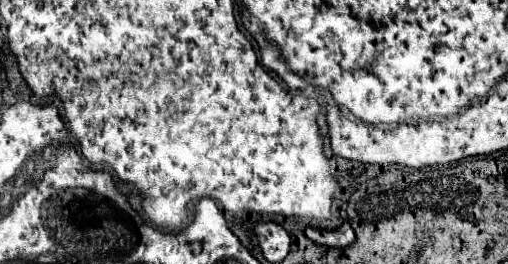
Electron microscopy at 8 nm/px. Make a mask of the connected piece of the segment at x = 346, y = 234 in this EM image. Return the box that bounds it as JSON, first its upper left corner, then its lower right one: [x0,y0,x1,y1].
[306,221,356,247]

